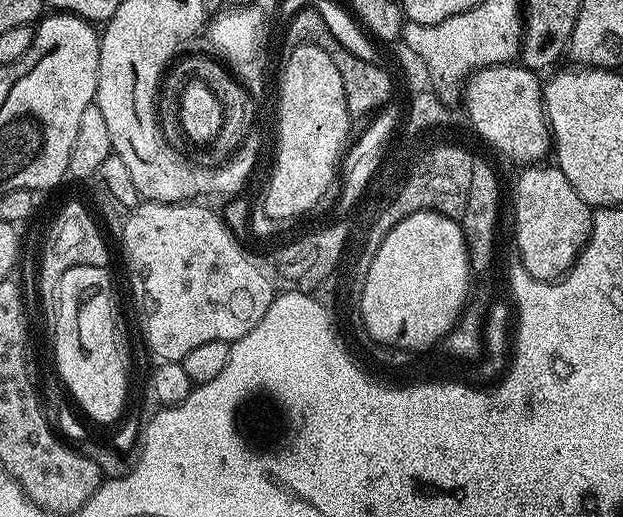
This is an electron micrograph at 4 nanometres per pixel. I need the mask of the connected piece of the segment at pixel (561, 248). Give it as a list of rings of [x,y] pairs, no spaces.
[[[529,165],[513,187],[513,227],[517,230],[520,266],[531,277],[561,279],[575,265],[593,228],[594,208],[575,193],[571,181],[555,165]]]

